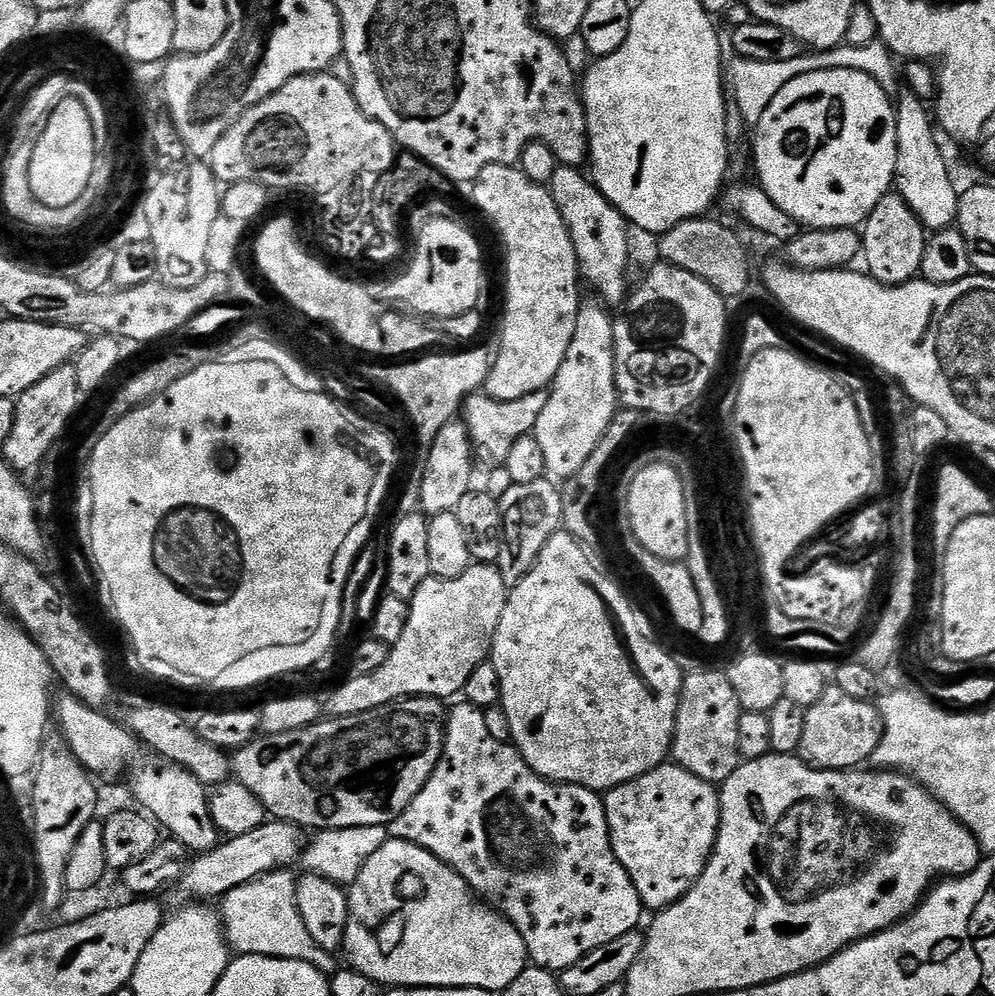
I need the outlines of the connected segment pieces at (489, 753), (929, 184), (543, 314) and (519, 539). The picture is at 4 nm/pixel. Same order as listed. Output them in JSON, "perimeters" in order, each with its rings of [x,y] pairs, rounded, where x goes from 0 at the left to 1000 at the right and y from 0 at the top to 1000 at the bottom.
{"perimeters":[[[[469,705],[461,706],[452,711],[448,719],[445,759],[438,766],[438,772],[432,777],[428,789],[424,789],[416,805],[412,805],[412,809],[408,809],[408,813],[404,813],[402,820],[392,828],[393,838],[399,843],[424,849],[429,855],[440,860],[444,866],[451,867],[487,908],[508,920],[521,934],[521,938],[525,938],[525,946],[529,946],[531,963],[538,971],[549,972],[553,976],[562,978],[567,973],[577,970],[581,962],[593,958],[593,954],[601,954],[601,950],[609,950],[609,946],[617,946],[617,942],[625,942],[625,938],[640,935],[644,931],[643,899],[641,894],[637,894],[637,886],[633,886],[633,878],[629,878],[625,865],[621,865],[615,852],[615,842],[611,836],[611,822],[604,796],[580,787],[548,783],[527,764],[514,746],[501,745],[501,741],[495,741],[490,736],[485,711],[477,711]]],[[[909,90],[899,101],[901,110],[901,179],[899,192],[919,211],[934,234],[945,233],[961,225],[965,197],[959,193],[951,172],[950,160],[940,143],[943,129],[930,101]]],[[[514,165],[488,167],[488,171],[484,171],[484,175],[480,175],[480,179],[474,182],[472,192],[474,192],[475,203],[494,220],[495,227],[503,232],[503,241],[507,244],[507,265],[511,268],[511,282],[507,285],[507,334],[503,337],[503,354],[499,357],[497,354],[494,369],[490,372],[485,393],[489,397],[495,398],[497,402],[529,400],[529,396],[546,394],[554,387],[555,381],[558,380],[565,367],[565,359],[569,359],[569,351],[573,351],[573,339],[577,339],[577,327],[581,323],[581,315],[585,304],[585,298],[583,298],[583,285],[585,289],[583,264],[579,261],[579,252],[577,251],[577,243],[573,239],[573,231],[569,231],[569,223],[565,219],[561,207],[557,207],[554,192],[546,185],[533,183],[533,179],[529,179],[529,175],[525,175],[522,168]]],[[[548,480],[541,484],[525,484],[516,486],[509,492],[507,498],[502,499],[507,525],[507,547],[505,556],[501,556],[498,570],[505,576],[505,584],[514,591],[537,568],[537,564],[545,556],[549,544],[558,534],[564,533],[567,517],[565,516],[564,491],[554,481]]]]}

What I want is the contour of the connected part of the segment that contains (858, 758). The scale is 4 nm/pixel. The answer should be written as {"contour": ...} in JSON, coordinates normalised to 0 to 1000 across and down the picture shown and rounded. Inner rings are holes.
{"contour":[[[839,689],[828,692],[826,701],[813,709],[803,760],[822,775],[850,775],[871,768],[888,740],[888,722],[877,704],[863,703]]]}

